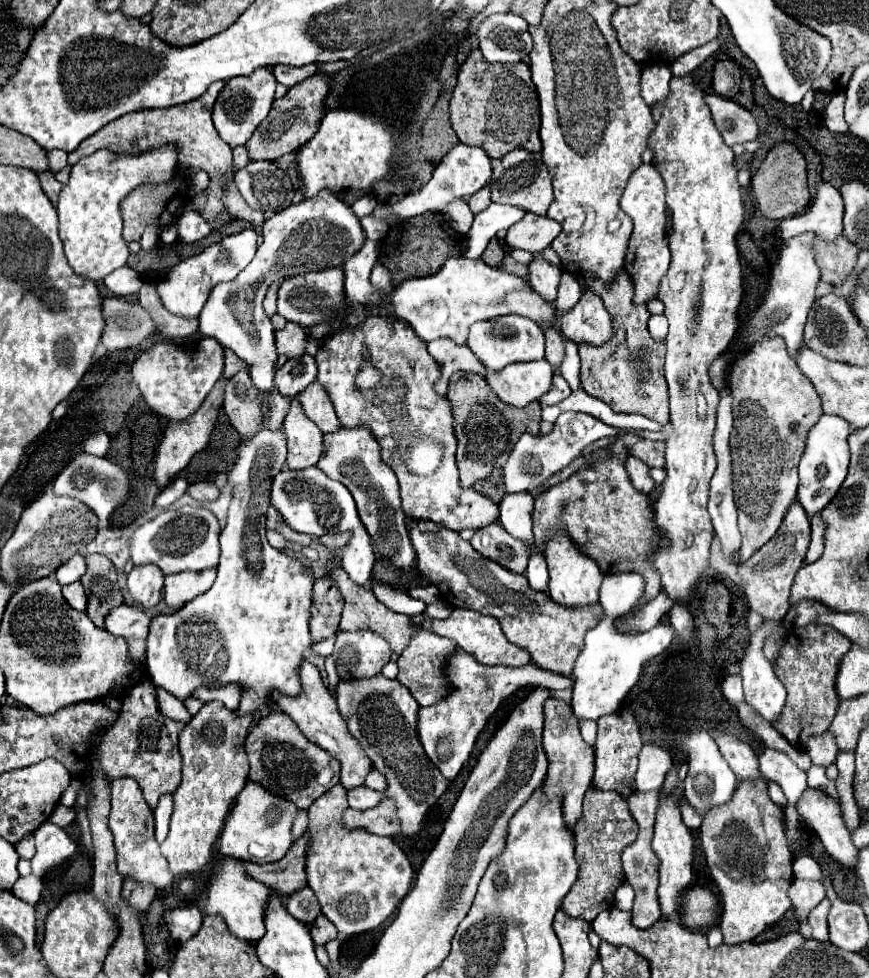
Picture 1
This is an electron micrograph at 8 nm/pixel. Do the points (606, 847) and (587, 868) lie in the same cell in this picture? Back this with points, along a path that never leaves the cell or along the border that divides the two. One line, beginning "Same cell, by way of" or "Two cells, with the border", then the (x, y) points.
Same cell, by way of (593, 856)

